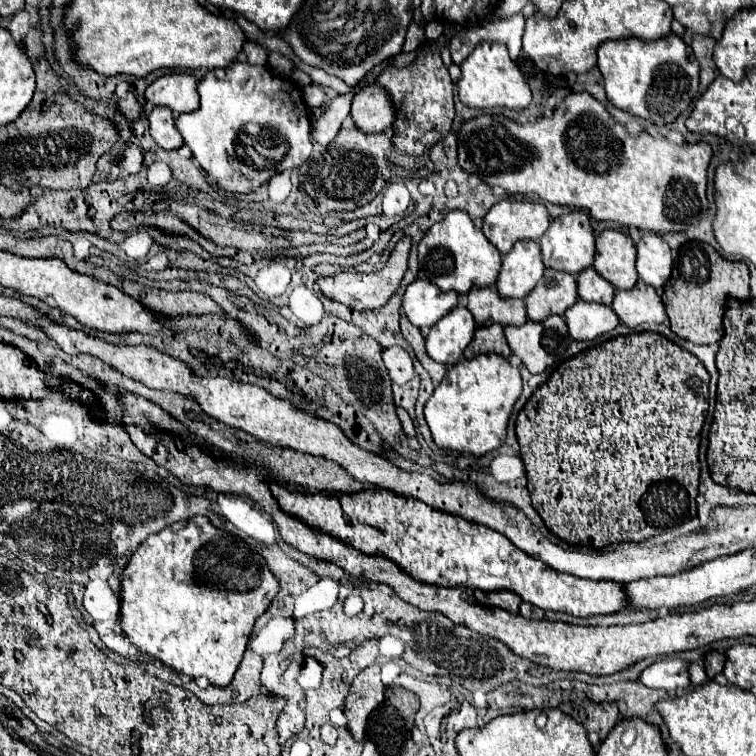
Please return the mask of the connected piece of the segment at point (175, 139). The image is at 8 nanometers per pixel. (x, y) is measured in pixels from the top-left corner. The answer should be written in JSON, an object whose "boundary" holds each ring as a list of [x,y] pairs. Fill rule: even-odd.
{"boundary":[[[156,106],[148,114],[148,120],[150,120],[152,138],[164,150],[174,150],[174,148],[180,148],[184,144],[180,132],[176,130],[176,124],[174,124],[174,118],[172,118],[172,110],[168,106]]]}

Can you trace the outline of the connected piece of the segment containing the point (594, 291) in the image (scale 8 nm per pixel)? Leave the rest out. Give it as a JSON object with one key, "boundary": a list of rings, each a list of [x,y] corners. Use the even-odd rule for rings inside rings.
{"boundary":[[[592,266],[588,270],[582,270],[576,276],[578,284],[578,296],[586,302],[598,302],[598,304],[610,304],[614,296],[614,286],[604,280]]]}

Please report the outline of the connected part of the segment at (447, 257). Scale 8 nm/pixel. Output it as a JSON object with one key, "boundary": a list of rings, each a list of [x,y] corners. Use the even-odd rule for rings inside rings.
{"boundary":[[[452,210],[420,240],[418,262],[422,278],[430,280],[444,292],[454,290],[458,294],[466,294],[472,286],[494,286],[502,256],[486,240],[482,230],[472,224],[470,216],[464,210]]]}

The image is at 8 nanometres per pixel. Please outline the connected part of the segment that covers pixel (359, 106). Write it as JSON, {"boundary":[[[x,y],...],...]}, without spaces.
{"boundary":[[[370,84],[362,88],[352,102],[352,120],[362,132],[382,132],[392,126],[394,122],[394,104],[388,92],[378,86]]]}

